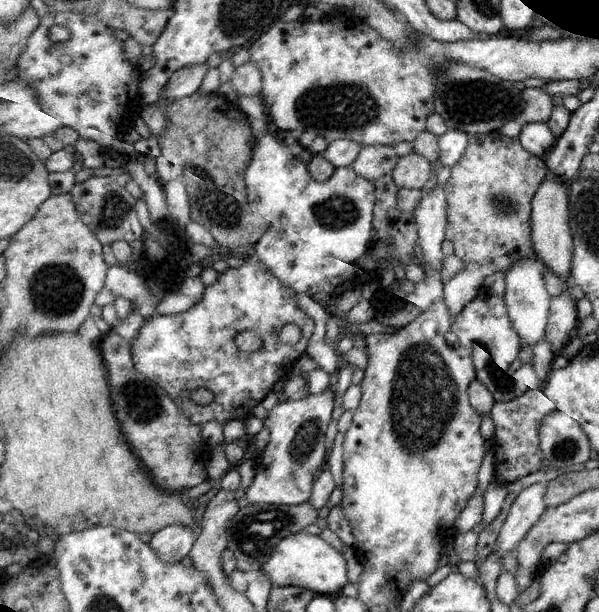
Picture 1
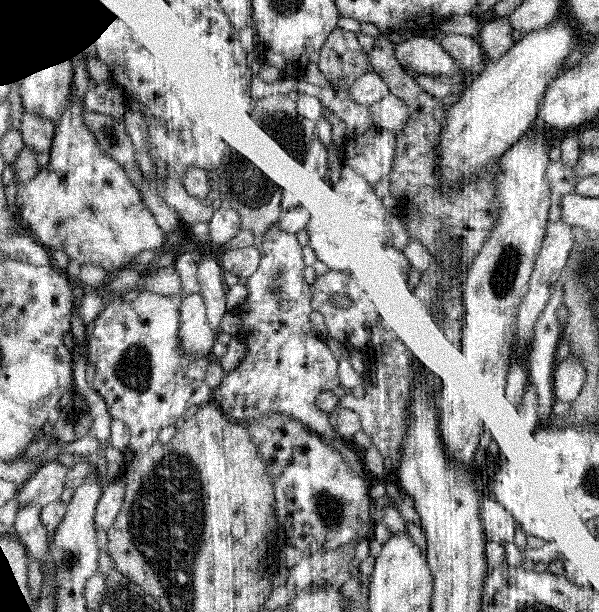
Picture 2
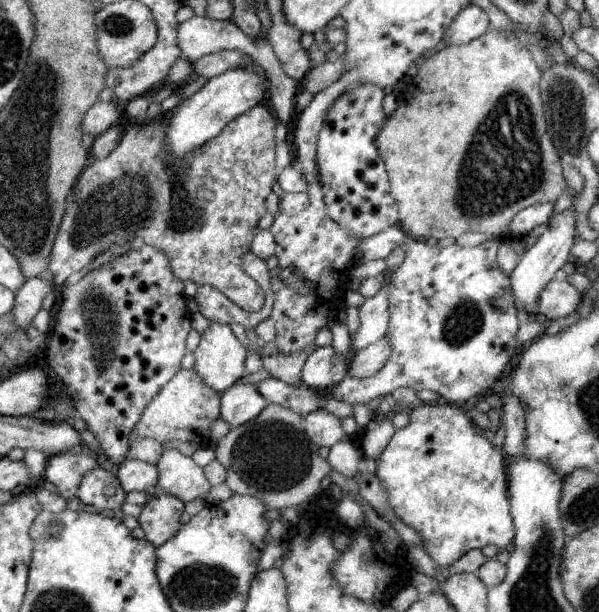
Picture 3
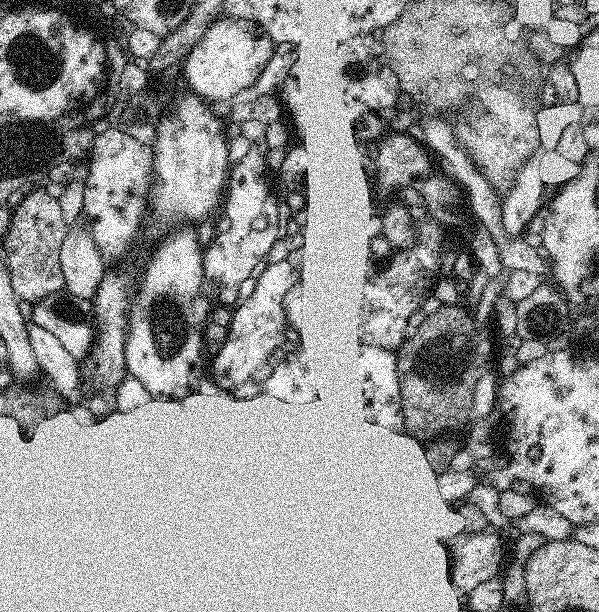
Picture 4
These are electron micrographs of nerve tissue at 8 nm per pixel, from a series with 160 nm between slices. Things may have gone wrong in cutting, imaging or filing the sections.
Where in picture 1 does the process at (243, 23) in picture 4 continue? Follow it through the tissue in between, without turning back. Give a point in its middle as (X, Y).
(306, 560)

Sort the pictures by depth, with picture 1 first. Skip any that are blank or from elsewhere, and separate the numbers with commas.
1, 4, 2, 3

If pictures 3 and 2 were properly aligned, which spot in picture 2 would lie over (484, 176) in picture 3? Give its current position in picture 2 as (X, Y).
(173, 508)

